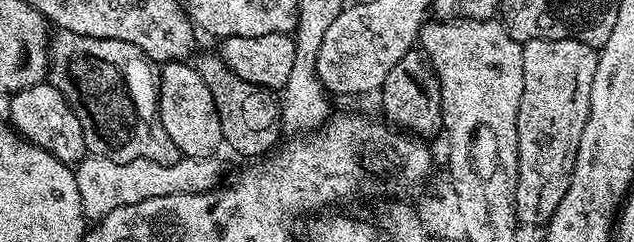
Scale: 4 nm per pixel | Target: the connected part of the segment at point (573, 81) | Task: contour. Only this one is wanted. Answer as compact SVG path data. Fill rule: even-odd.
M532 39L521 48L523 53L523 97L519 101L517 118L517 188L515 205L522 224L544 224L559 209L563 193L567 193L573 177L573 166L579 149L579 137L583 137L583 125L587 125L591 81L595 81L598 52L578 39Z

